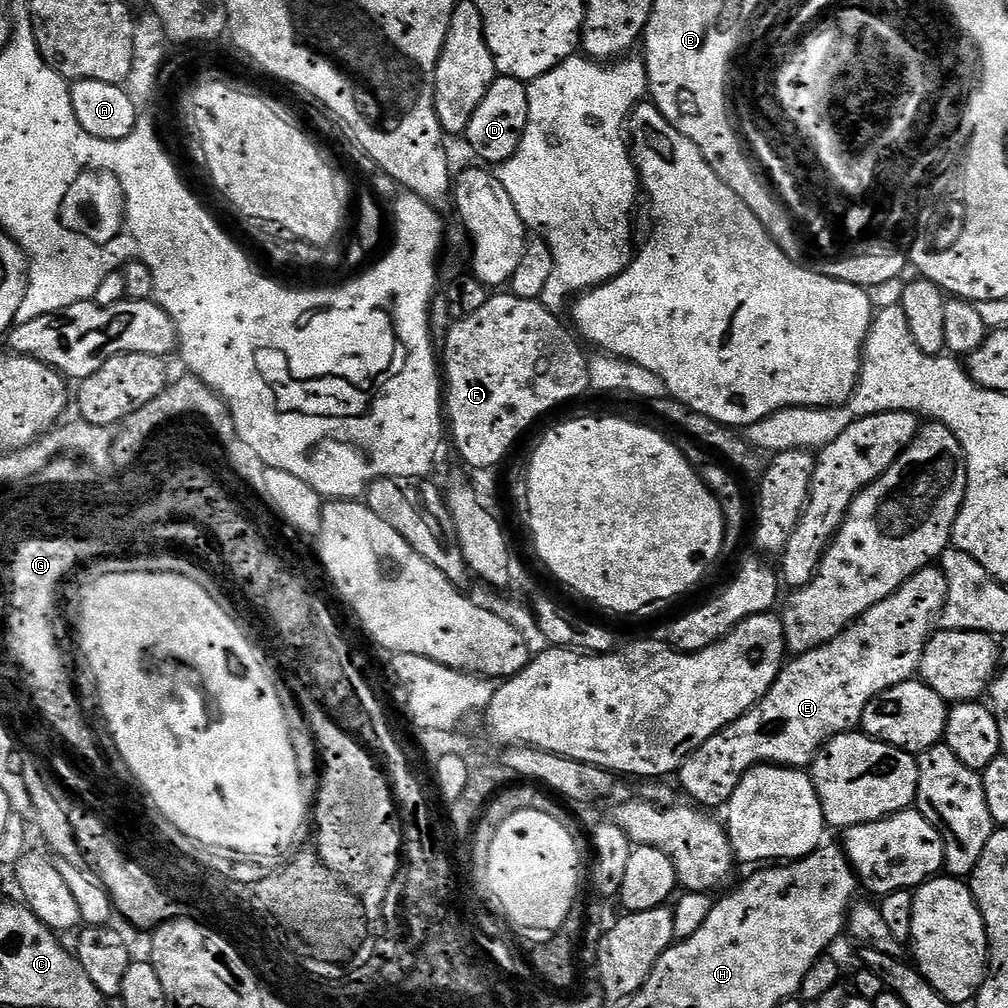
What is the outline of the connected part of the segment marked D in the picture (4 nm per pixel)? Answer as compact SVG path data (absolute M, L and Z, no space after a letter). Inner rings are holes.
M497 75L486 90L482 102L478 102L478 110L474 110L474 115L470 117L468 128L462 136L463 139L468 139L468 144L472 147L473 154L480 159L477 161L481 165L499 166L518 150L529 118L528 84L523 80Z

